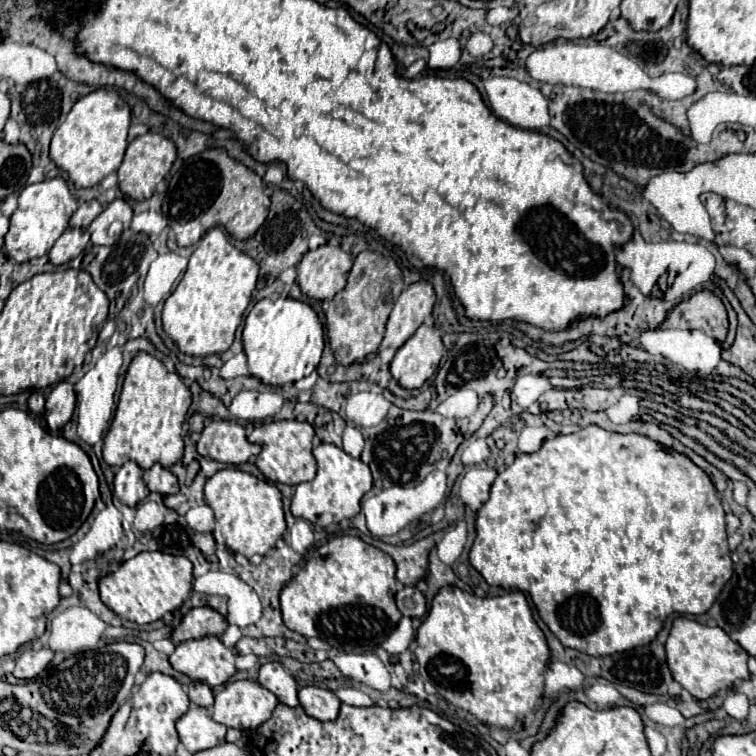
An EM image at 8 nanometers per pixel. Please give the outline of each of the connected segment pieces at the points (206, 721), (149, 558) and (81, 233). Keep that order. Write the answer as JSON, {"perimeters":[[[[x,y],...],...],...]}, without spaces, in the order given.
{"perimeters":[[[[192,705],[176,723],[178,735],[182,745],[190,751],[202,751],[202,749],[210,749],[216,747],[220,743],[224,743],[226,737],[226,727],[222,723],[216,723],[210,715],[208,709]]],[[[144,551],[136,557],[120,563],[114,573],[108,573],[98,581],[102,603],[116,615],[124,615],[140,625],[160,619],[164,613],[180,607],[192,589],[192,563],[182,555],[170,555],[162,551]]],[[[74,227],[66,229],[48,253],[50,263],[54,263],[54,265],[68,263],[70,259],[74,259],[76,255],[80,255],[84,251],[88,241],[90,241],[90,233],[86,229],[74,229]]]]}

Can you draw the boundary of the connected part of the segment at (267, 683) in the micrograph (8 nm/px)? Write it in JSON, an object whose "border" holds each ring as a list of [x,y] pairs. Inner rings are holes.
{"border":[[[278,661],[264,663],[260,667],[258,681],[266,689],[270,689],[282,705],[286,705],[286,707],[298,707],[300,705],[300,701],[298,701],[298,683]]]}

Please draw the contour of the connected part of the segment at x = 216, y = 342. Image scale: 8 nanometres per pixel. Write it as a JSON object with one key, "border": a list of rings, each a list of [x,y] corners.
{"border":[[[220,227],[210,229],[198,241],[182,281],[162,309],[164,331],[182,353],[206,357],[212,353],[224,353],[232,345],[234,333],[242,323],[244,311],[256,289],[258,269],[258,263],[236,249]]]}

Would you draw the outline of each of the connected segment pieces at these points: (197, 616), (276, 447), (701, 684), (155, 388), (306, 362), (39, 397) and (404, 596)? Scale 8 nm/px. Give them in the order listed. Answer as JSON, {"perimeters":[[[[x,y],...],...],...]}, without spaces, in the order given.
{"perimeters":[[[[196,607],[184,615],[184,619],[180,621],[180,625],[176,629],[172,629],[170,639],[174,645],[178,645],[182,641],[200,639],[200,637],[208,637],[208,635],[220,637],[226,631],[226,627],[228,627],[228,623],[220,613],[216,613],[210,607]]],[[[270,421],[256,425],[254,431],[248,435],[250,441],[260,443],[262,451],[256,459],[256,467],[262,471],[262,475],[274,483],[286,483],[286,485],[298,485],[304,481],[312,481],[316,477],[316,459],[312,455],[312,439],[314,429],[306,421]]],[[[676,617],[666,641],[668,667],[678,681],[696,699],[708,699],[718,691],[730,689],[738,679],[748,679],[748,653],[734,643],[724,629],[702,625],[694,619]]],[[[140,351],[126,371],[116,415],[104,437],[104,461],[112,467],[118,467],[122,465],[124,455],[136,461],[142,469],[148,469],[154,463],[170,467],[180,461],[184,453],[184,441],[180,433],[190,409],[190,401],[192,393],[184,385],[182,377],[176,371],[168,371],[156,357]]],[[[268,297],[260,299],[248,313],[242,341],[250,375],[266,385],[284,385],[310,375],[318,367],[324,349],[324,329],[308,303],[292,297]]],[[[34,390],[28,399],[29,412],[33,415],[42,414],[45,411],[46,398],[42,391]]],[[[402,587],[396,593],[396,605],[408,617],[422,617],[426,613],[426,599],[416,587]]]]}

